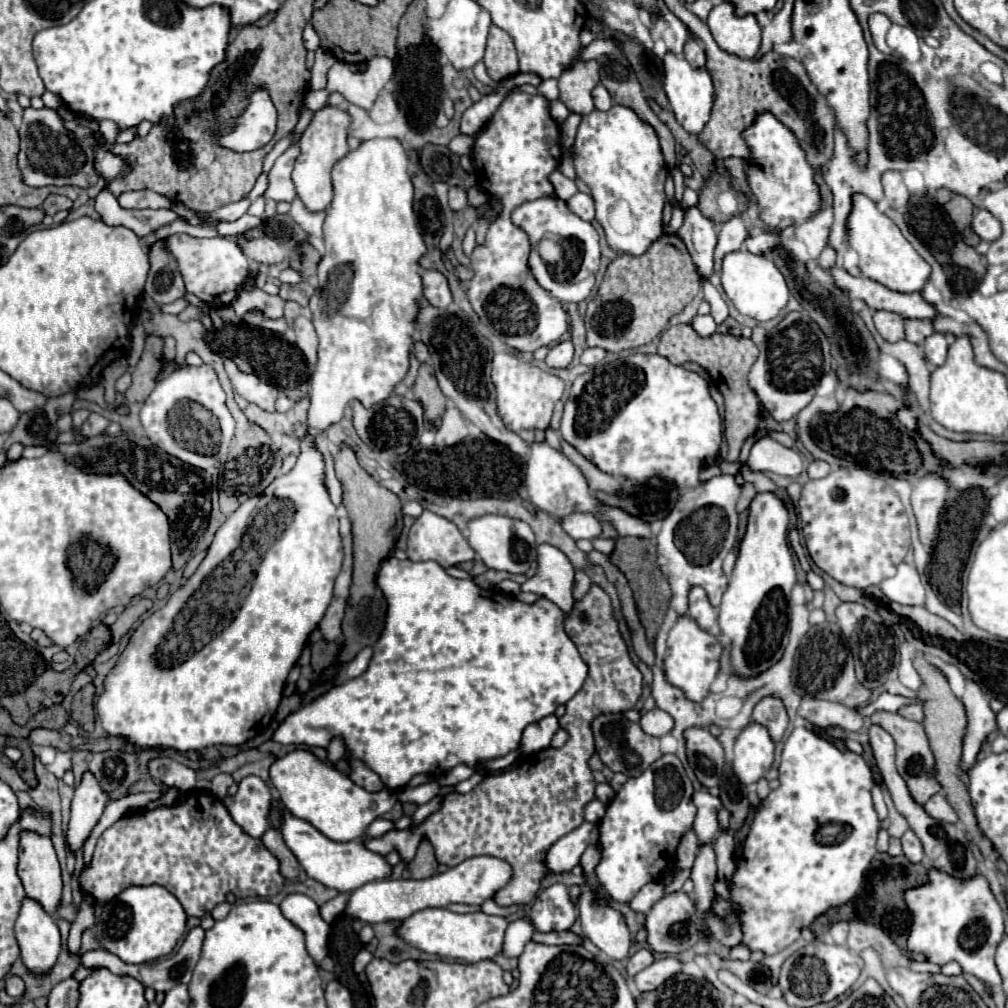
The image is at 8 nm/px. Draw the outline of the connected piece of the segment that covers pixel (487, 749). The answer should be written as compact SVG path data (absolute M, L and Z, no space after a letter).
M395 556L387 558L381 564L379 574L377 574L377 586L383 590L389 608L387 608L385 628L383 628L381 638L375 644L375 656L373 656L369 668L361 676L357 676L353 680L347 680L341 686L333 686L327 694L319 696L315 702L299 708L291 716L287 716L287 720L273 734L275 742L327 748L331 738L343 736L345 746L351 750L353 758L365 760L365 764L373 772L377 772L381 776L381 780L385 782L387 788L399 790L399 788L407 786L407 782L415 774L423 774L423 772L425 774L435 774L435 772L451 770L453 766L463 764L463 762L467 766L475 768L477 762L485 762L485 760L491 760L491 758L501 758L501 756L507 756L509 752L519 750L521 748L521 734L523 734L523 730L531 722L537 722L537 720L553 714L557 706L561 706L567 700L571 700L581 690L583 682L587 678L588 666L585 666L585 662L581 660L575 644L571 642L571 638L563 630L563 612L553 602L549 602L547 598L539 598L533 606L529 606L529 604L523 604L523 602L519 602L515 598L509 598L507 594L483 590L473 580L453 578L453 576L449 576L445 572L445 568L441 568L433 560L411 562L411 560L397 560Z

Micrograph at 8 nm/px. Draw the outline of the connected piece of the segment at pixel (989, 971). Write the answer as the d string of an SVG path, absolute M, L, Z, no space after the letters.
M939 870L929 872L929 884L917 890L905 892L905 902L913 912L913 926L907 940L911 952L925 954L933 964L947 964L955 960L963 972L977 976L987 986L999 986L1001 976L995 966L995 950L1001 942L1003 912L991 894L989 882L983 876L971 880L957 880L941 874Z

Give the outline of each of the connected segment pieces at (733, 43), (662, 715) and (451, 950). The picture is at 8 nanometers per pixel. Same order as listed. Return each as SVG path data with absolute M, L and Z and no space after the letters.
M721 2L711 10L707 26L721 50L739 58L753 58L759 52L761 28L755 16L735 16L733 6L729 2Z
M659 708L645 712L643 718L641 718L641 728L643 728L647 734L657 736L657 738L669 734L669 732L673 730L673 726L675 726L673 718L671 718L665 710L659 710Z
M427 908L409 916L401 924L399 936L411 946L429 954L437 954L443 958L451 956L465 962L479 962L479 960L491 960L495 954L501 952L507 924L509 922L503 916L487 916L483 912L455 914L447 908Z

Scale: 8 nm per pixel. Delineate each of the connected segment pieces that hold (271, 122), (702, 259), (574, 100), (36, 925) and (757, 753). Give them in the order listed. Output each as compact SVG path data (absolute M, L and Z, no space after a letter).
M257 88L249 94L247 106L241 116L235 118L227 134L219 134L217 142L223 148L235 152L251 152L265 144L275 134L277 110L271 102L271 96L265 88Z
M697 208L685 210L685 222L677 230L693 256L693 262L703 278L713 274L713 250L717 244L717 226L707 220Z
M579 60L559 78L559 100L575 114L589 114L593 106L591 90L599 84L599 64L595 60Z
M27 896L23 898L15 920L15 936L23 964L29 970L41 974L53 968L61 948L61 936L55 918L47 914L37 900Z
M751 724L747 726L735 742L735 756L733 756L733 770L741 784L753 784L765 776L765 772L773 764L775 744L769 738L765 726Z

